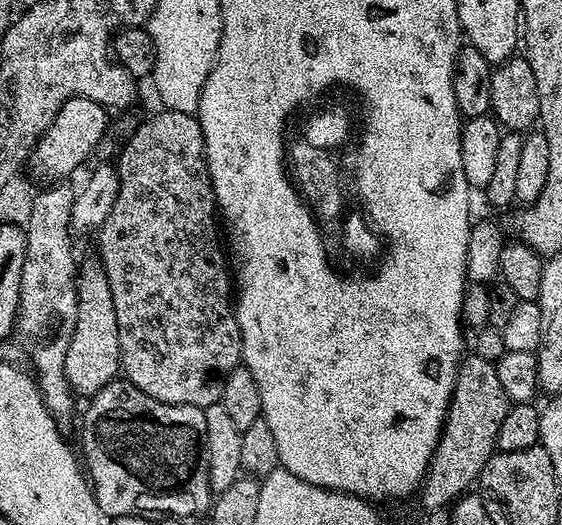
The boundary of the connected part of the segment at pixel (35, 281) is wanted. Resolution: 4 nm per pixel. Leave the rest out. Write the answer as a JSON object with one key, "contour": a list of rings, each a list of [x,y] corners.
{"contour":[[[53,184],[35,194],[31,215],[23,228],[26,234],[25,263],[17,317],[17,332],[23,335],[23,344],[31,355],[30,367],[43,395],[43,404],[63,430],[70,426],[77,403],[77,397],[65,378],[65,350],[69,346],[73,322],[77,322],[78,284],[77,259],[73,256],[71,244],[71,214],[76,193],[66,184]]]}

